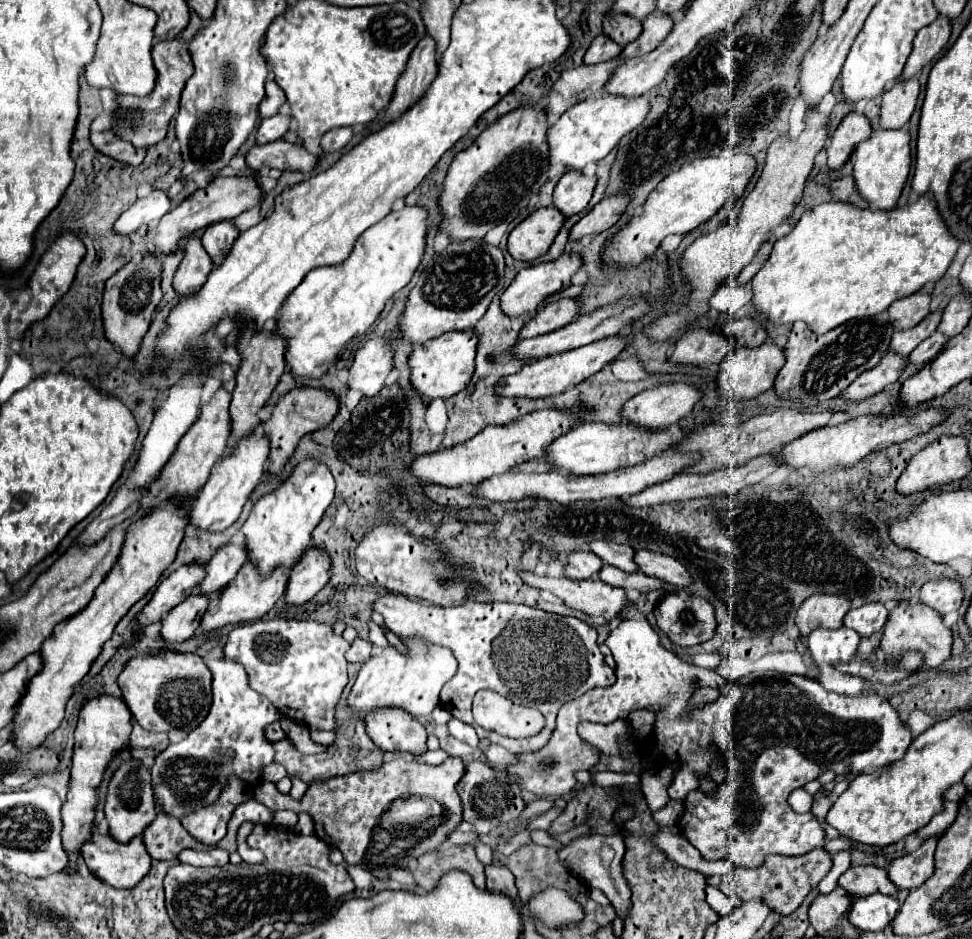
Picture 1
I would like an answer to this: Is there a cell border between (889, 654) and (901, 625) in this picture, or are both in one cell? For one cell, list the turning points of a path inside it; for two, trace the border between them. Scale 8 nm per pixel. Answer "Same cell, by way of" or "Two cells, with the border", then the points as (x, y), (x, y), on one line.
Same cell, by way of (892, 638)

